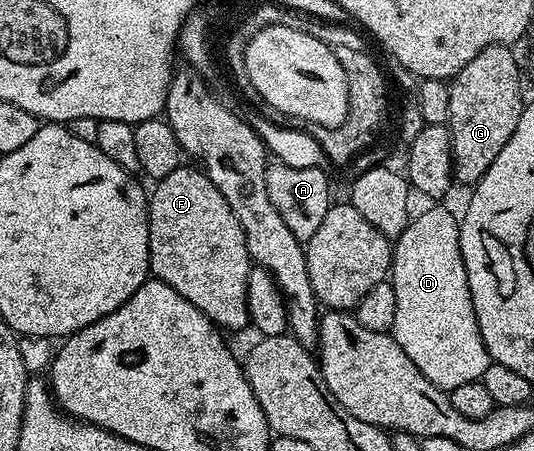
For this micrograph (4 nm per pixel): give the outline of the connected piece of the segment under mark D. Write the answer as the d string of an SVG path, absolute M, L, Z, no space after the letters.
M433 204L430 210L425 210L421 215L414 217L405 225L405 230L401 233L391 246L391 281L395 288L395 324L392 328L393 339L399 344L399 348L403 348L403 352L407 352L407 356L411 356L411 360L415 364L415 368L419 368L419 372L423 372L423 376L427 376L427 380L431 380L431 384L435 384L443 391L454 390L459 388L459 384L471 384L478 381L483 376L483 372L487 372L491 361L487 348L483 344L483 336L479 332L479 324L475 320L475 308L471 304L471 288L467 284L467 268L463 264L463 252L459 244L459 236L461 235L461 227L458 220L451 216L450 212L441 204Z

